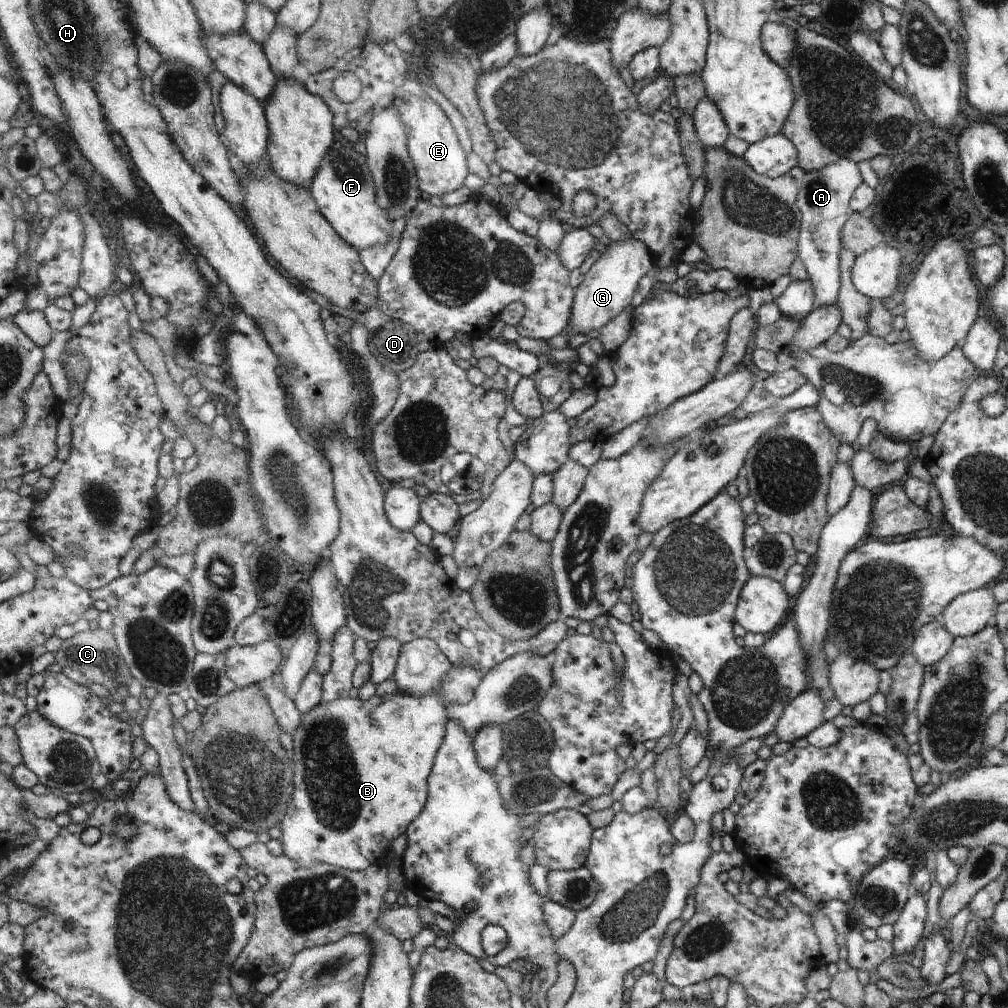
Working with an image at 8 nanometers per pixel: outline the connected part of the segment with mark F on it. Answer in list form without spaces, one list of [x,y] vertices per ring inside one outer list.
[[[341,142],[333,144],[331,152],[321,164],[321,168],[317,170],[309,191],[317,201],[321,214],[329,224],[333,225],[337,234],[351,246],[358,250],[365,250],[369,246],[389,242],[395,222],[389,218],[389,212],[379,206],[377,192],[375,192],[375,178],[369,170],[366,156],[357,152],[352,144],[345,146]]]

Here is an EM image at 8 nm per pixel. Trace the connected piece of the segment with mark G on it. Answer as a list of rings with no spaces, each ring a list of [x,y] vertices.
[[[635,236],[623,242],[612,242],[611,246],[605,250],[603,258],[593,264],[593,268],[589,269],[582,282],[575,288],[571,322],[565,332],[568,336],[567,348],[569,348],[570,337],[584,335],[585,332],[592,330],[599,332],[599,329],[609,320],[625,310],[631,304],[641,278],[650,276],[654,263],[651,249]]]

